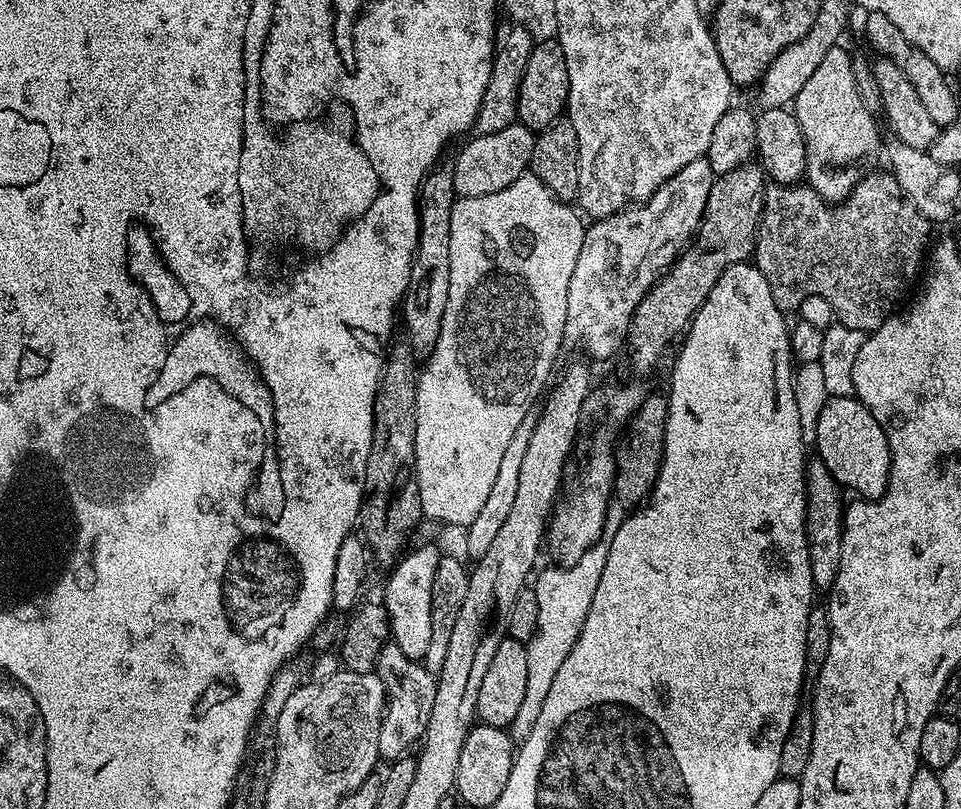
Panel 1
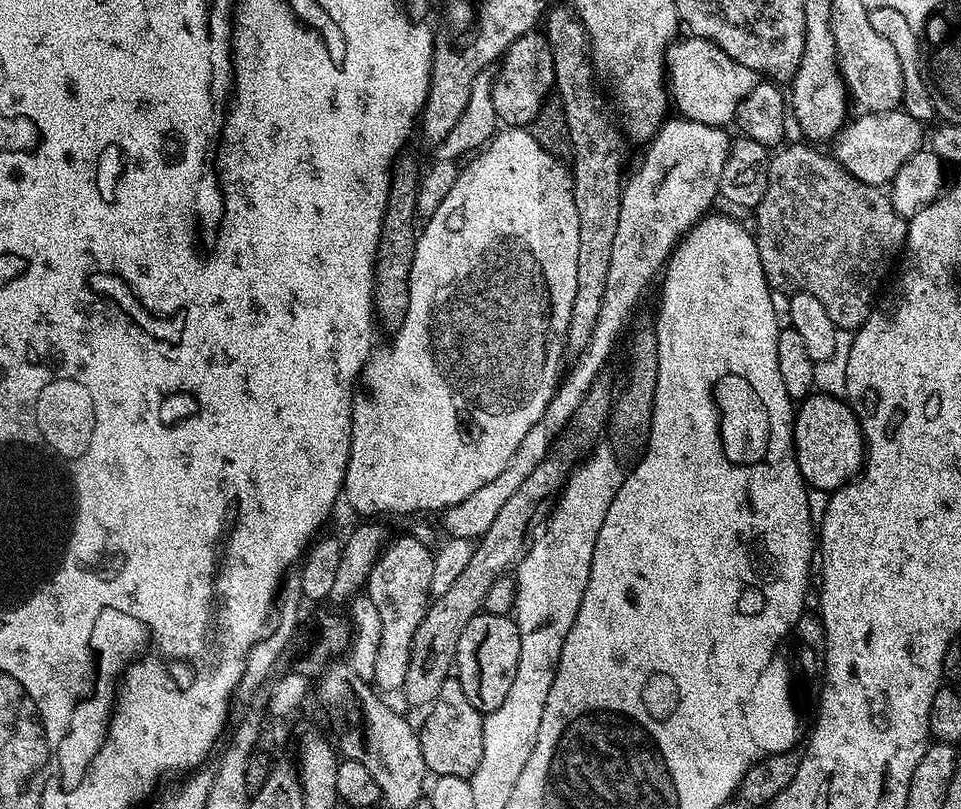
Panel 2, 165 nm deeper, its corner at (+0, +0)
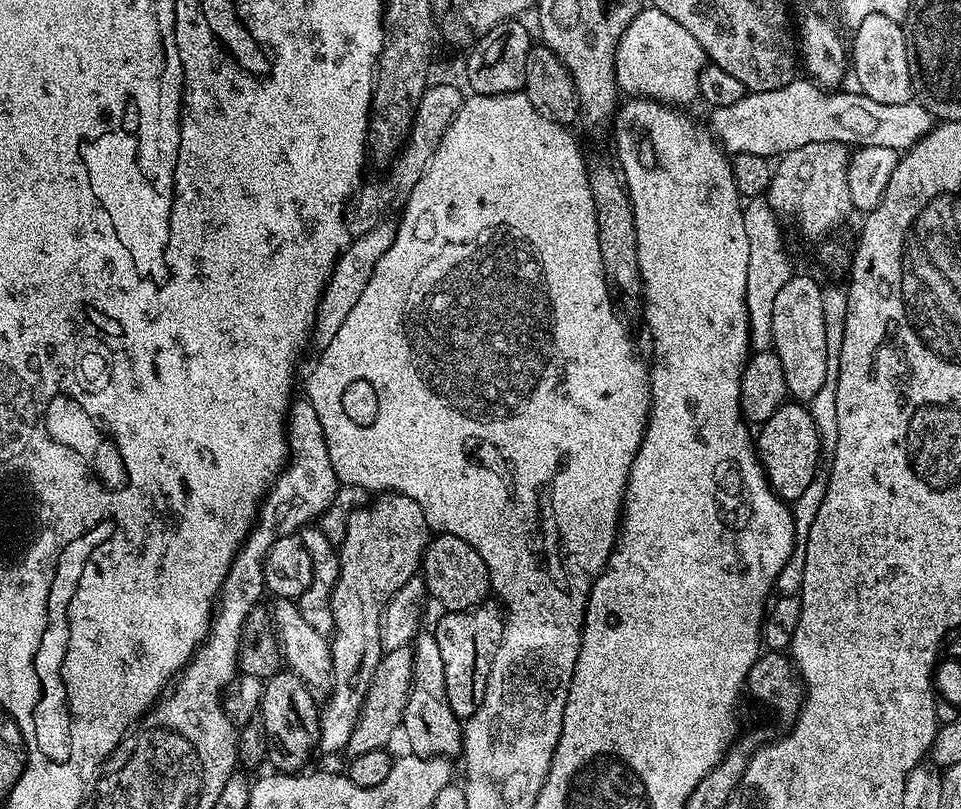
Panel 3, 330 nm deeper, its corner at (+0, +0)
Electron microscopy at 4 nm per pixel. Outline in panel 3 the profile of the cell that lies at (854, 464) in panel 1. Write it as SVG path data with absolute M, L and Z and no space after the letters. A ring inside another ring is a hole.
M785 402L781 404L770 418L759 425L760 436L755 437L754 443L756 451L760 458L760 465L764 467L764 472L768 476L768 484L772 491L785 502L795 501L804 490L810 485L810 482L821 467L822 453L820 449L819 428L815 425L815 420L811 412L803 403Z

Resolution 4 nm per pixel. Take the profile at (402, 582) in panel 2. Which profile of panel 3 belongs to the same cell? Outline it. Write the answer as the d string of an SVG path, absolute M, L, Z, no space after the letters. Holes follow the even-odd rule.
M380 494L373 504L365 508L356 508L348 516L348 525L344 528L344 541L339 541L340 573L338 582L332 591L332 613L334 614L334 631L330 637L332 649L331 688L332 697L323 701L319 709L320 740L322 748L328 752L347 749L350 734L360 716L360 707L364 705L364 695L372 685L374 670L382 655L380 643L381 625L388 600L396 590L406 585L408 579L421 571L424 547L430 539L430 529L422 514L422 506L414 498L395 494Z

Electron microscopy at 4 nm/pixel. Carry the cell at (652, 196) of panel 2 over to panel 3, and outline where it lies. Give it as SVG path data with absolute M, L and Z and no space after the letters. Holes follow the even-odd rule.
M797 78L778 90L748 92L734 106L711 109L711 135L729 154L779 158L798 146L834 142L860 148L907 150L934 127L934 118L919 102L883 104L859 90L825 90L811 79Z

